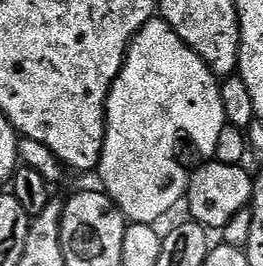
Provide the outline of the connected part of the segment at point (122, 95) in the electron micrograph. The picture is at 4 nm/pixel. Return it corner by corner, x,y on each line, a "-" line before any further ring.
154,16
133,38
105,105
105,143
99,167
104,193
113,199
130,223
160,223
164,214
171,213
180,202
182,205
189,189
189,174
177,159
177,141
189,138
199,153
212,156
225,125
218,79
213,77
202,58
175,36
173,29
161,17

